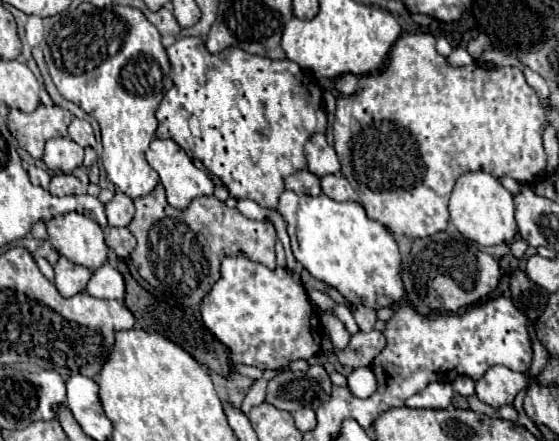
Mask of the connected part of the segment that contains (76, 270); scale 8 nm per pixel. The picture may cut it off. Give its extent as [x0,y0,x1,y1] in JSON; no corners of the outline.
[54,257,92,297]

